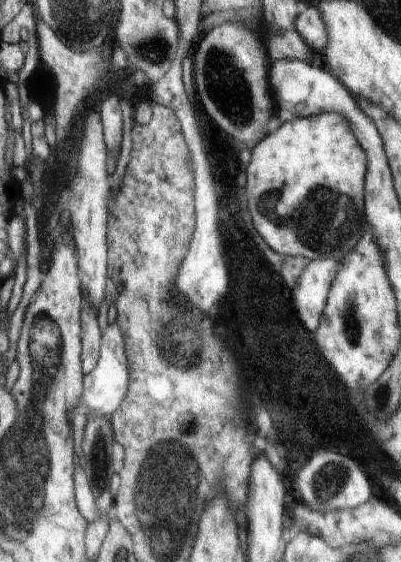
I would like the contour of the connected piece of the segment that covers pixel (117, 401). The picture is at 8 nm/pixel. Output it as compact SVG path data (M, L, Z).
M115 319L115 323L111 323L105 329L101 361L99 361L99 365L97 365L97 369L93 373L87 373L87 393L85 393L81 409L75 415L75 455L77 455L77 459L83 453L83 435L85 435L85 427L87 427L87 415L89 413L115 415L121 409L121 405L125 403L129 391L131 391L129 339L127 339L127 333L125 333L123 325L119 323L119 319Z

